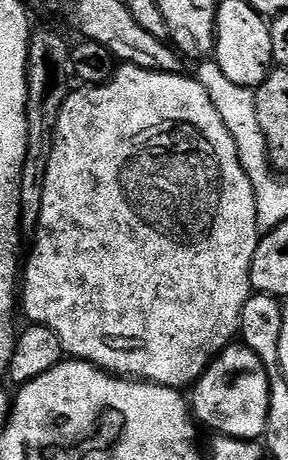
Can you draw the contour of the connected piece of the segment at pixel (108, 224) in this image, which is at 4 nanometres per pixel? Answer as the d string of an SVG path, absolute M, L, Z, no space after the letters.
M128 65L118 66L113 72L113 78L107 83L100 85L87 85L78 89L70 90L69 95L65 98L63 109L59 113L59 125L55 129L55 145L51 149L51 161L47 165L47 181L43 185L43 205L41 206L41 216L37 222L37 233L33 247L33 252L28 252L27 258L23 263L23 282L19 287L19 307L25 310L25 315L29 318L30 324L46 327L59 337L61 350L66 356L72 357L77 361L92 363L94 367L99 367L103 371L108 371L114 375L145 380L150 383L158 383L164 387L176 387L178 389L189 389L200 379L205 368L238 338L241 329L241 314L243 305L249 300L251 288L249 278L251 277L251 261L255 257L257 240L261 238L263 232L257 226L257 202L255 201L255 189L239 161L239 153L227 125L223 125L223 117L219 109L211 101L207 89L195 77L189 79L185 73L170 73L168 71L148 71L142 67L130 67Z

